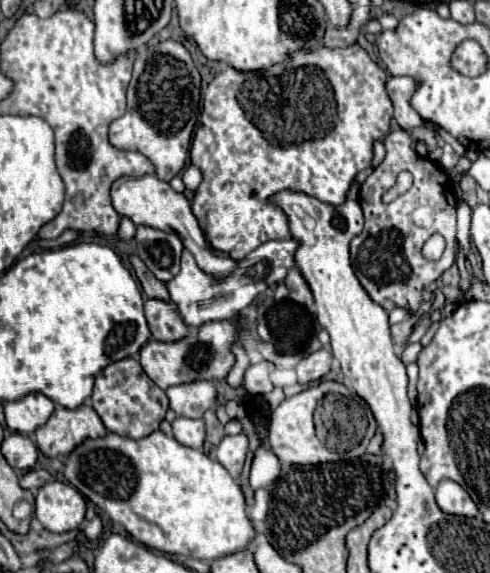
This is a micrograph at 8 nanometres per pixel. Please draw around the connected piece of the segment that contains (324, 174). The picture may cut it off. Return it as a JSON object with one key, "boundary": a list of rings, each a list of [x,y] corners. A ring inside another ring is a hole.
{"boundary":[[[357,43],[345,49],[295,51],[283,63],[263,71],[239,71],[227,65],[217,73],[203,93],[203,113],[191,143],[191,163],[203,171],[203,183],[197,187],[191,207],[207,243],[237,261],[271,239],[287,239],[285,213],[267,203],[273,193],[283,189],[303,191],[325,203],[341,205],[355,175],[369,167],[373,143],[389,133],[393,105],[385,91],[385,79],[385,69]]]}

